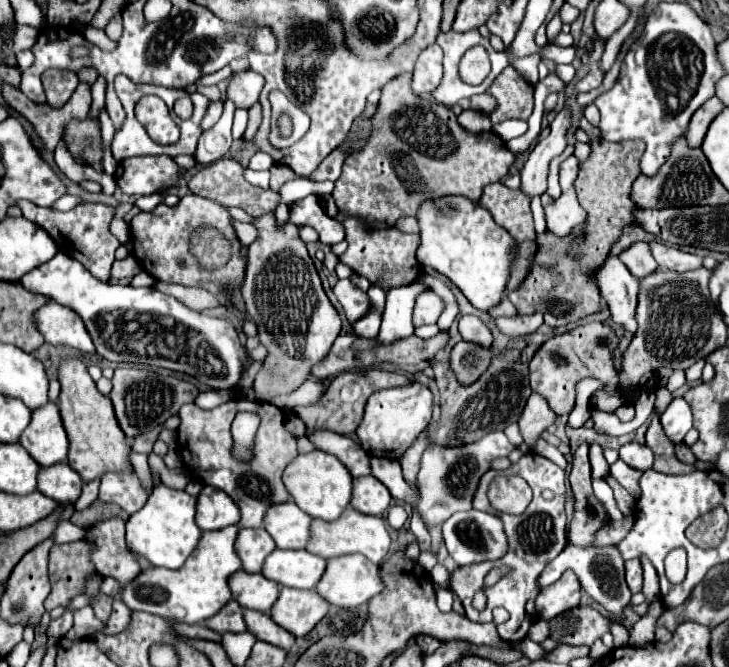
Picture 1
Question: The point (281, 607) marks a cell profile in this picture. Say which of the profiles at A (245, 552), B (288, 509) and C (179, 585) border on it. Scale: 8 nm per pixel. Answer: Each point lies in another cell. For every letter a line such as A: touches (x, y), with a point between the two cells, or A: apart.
A: apart
B: apart
C: apart

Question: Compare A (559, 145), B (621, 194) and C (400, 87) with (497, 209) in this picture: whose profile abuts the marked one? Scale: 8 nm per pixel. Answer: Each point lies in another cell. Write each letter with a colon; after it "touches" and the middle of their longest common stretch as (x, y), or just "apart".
A: touches (523, 194)
B: touches (529, 266)
C: touches (486, 185)

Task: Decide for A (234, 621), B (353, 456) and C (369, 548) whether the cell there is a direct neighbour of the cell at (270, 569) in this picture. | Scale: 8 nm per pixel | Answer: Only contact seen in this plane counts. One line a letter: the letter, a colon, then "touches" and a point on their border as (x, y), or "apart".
A: apart
B: apart
C: touches (315, 554)

